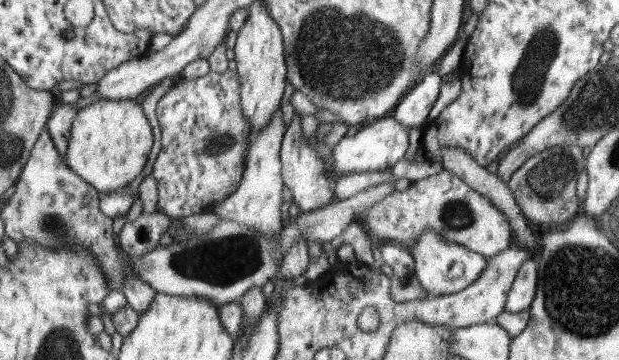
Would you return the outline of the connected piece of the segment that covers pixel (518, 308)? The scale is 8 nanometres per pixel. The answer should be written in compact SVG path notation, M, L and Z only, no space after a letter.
M527 259L519 268L513 286L507 295L504 311L519 313L530 309L537 292L537 265L535 259Z

